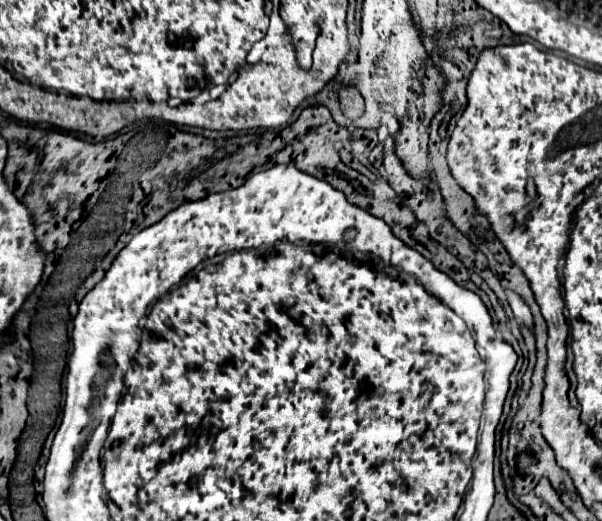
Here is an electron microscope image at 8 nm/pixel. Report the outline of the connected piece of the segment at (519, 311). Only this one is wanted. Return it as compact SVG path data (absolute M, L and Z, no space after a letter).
M507 290L507 300L509 300L509 306L511 306L515 318L523 326L527 326L529 330L533 330L533 314L531 314L531 308L527 306L527 302L521 300L521 296L517 296L517 292L509 292L509 290Z

